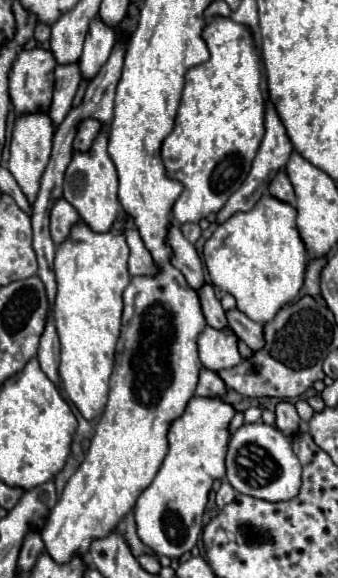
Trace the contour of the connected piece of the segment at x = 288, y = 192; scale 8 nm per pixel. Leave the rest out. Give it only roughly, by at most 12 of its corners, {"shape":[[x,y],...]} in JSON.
{"shape":[[284,170],[272,178],[268,192],[294,204],[294,188]]}

